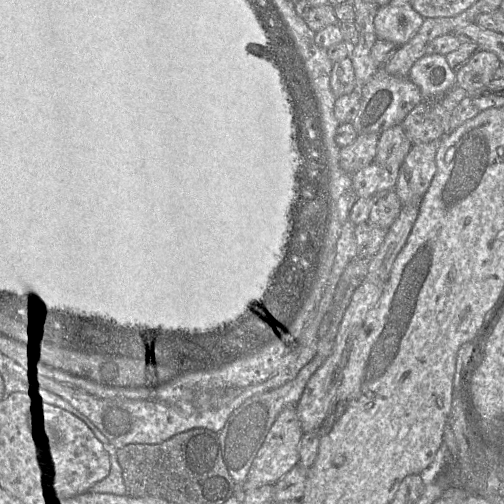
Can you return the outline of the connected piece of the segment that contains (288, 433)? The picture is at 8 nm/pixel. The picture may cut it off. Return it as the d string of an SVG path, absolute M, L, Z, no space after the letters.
M286 407L276 418L265 440L258 450L246 480L242 483L243 490L249 491L264 485L274 485L299 463L299 444L303 436L296 407Z

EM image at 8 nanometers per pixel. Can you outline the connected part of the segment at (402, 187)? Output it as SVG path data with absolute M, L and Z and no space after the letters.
M438 142L412 145L400 166L395 185L402 206L419 205L436 173Z

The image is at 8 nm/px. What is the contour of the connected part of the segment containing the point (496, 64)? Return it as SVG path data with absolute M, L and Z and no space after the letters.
M479 50L456 73L456 85L463 88L468 94L474 93L486 86L500 67L501 61L490 51Z

